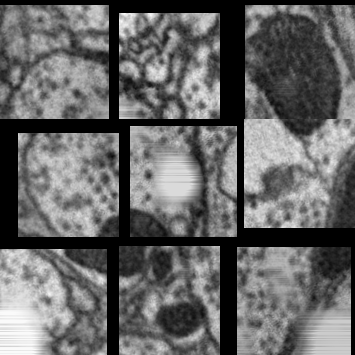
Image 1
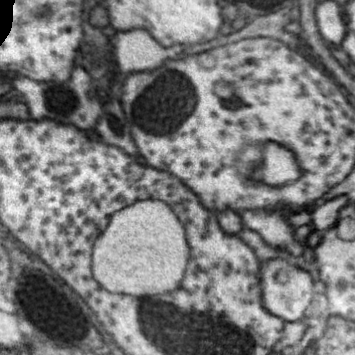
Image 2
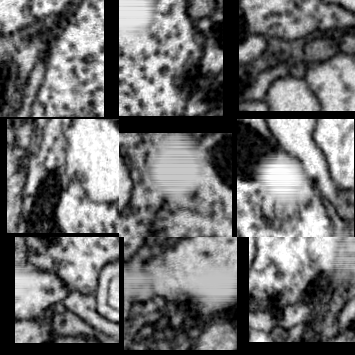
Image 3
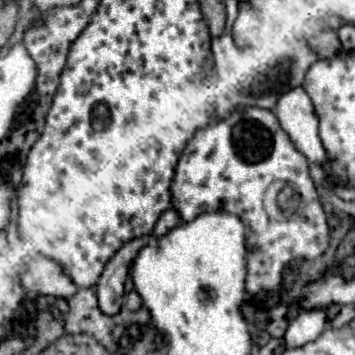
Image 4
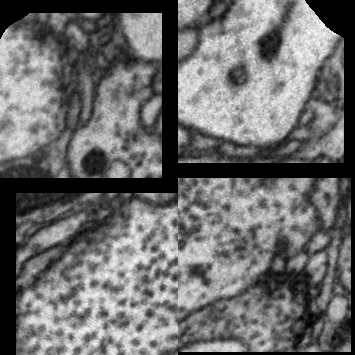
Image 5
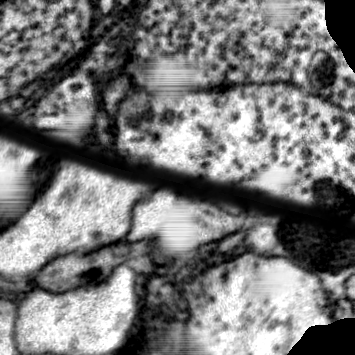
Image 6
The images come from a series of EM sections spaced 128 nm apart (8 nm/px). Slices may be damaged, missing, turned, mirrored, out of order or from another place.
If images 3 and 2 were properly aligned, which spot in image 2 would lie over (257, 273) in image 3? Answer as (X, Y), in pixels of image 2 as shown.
(306, 147)

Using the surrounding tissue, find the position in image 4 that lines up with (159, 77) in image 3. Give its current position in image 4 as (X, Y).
(167, 86)

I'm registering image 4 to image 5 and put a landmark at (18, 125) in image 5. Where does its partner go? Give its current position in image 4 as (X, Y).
(330, 110)

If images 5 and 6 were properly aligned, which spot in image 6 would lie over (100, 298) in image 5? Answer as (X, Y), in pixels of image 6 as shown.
(305, 174)

